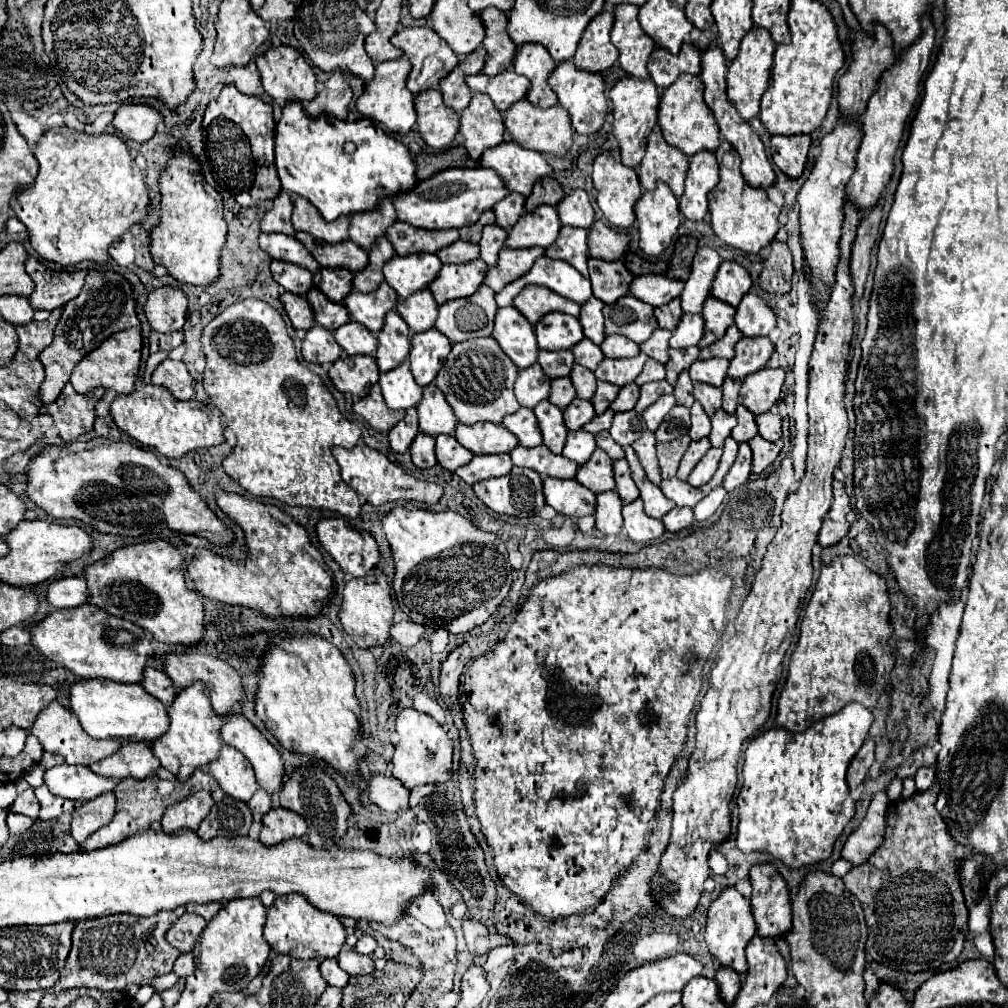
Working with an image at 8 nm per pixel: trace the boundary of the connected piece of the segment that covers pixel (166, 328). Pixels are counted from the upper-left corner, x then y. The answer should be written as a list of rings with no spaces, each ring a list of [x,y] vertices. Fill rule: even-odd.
[[[156,288],[148,294],[144,304],[144,316],[154,332],[170,334],[182,330],[186,320],[188,300],[178,288]]]

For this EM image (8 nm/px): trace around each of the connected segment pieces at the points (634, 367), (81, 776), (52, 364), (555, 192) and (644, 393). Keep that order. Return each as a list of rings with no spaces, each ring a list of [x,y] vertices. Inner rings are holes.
[[[638,354],[630,360],[604,360],[600,362],[600,366],[594,370],[594,376],[598,380],[616,384],[616,386],[626,386],[630,382],[634,382],[634,378],[642,372],[644,362],[648,360],[646,354]]]
[[[80,764],[54,766],[46,770],[44,782],[54,796],[62,796],[68,800],[80,800],[80,802],[94,800],[96,796],[104,792],[112,792],[116,788],[114,780],[102,778],[94,774],[90,768],[80,766]]]
[[[102,270],[88,272],[82,292],[74,300],[70,300],[62,310],[62,318],[54,332],[54,342],[46,350],[42,350],[42,354],[38,356],[46,370],[46,378],[38,390],[38,400],[42,404],[54,402],[60,396],[64,384],[70,380],[74,366],[86,354],[90,354],[94,348],[98,348],[106,338],[110,338],[112,334],[116,334],[120,330],[140,326],[138,316],[134,312],[132,294],[134,294],[134,290],[124,276],[120,276],[116,272],[102,272]]]
[[[546,176],[546,178],[540,178],[540,180],[534,184],[530,196],[526,198],[524,208],[526,208],[526,210],[534,210],[534,208],[540,206],[540,204],[556,206],[562,198],[564,198],[564,190],[560,188],[560,184],[558,184],[554,178]]]
[[[660,380],[660,382],[650,382],[650,384],[644,384],[640,386],[640,398],[636,402],[636,412],[644,412],[654,400],[658,400],[660,396],[664,394],[672,394],[672,386],[666,382],[666,380]]]

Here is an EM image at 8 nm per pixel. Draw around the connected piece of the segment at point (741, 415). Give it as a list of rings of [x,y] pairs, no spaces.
[[[738,406],[736,410],[736,418],[738,418],[738,424],[736,428],[732,430],[732,438],[736,442],[748,442],[750,438],[754,438],[758,434],[758,428],[756,428],[756,418],[750,410],[746,410],[744,406]]]

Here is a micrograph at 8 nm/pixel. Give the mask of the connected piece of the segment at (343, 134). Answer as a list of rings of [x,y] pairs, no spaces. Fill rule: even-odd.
[[[288,102],[276,124],[276,170],[282,188],[310,200],[326,222],[340,214],[374,210],[378,202],[396,192],[416,186],[416,166],[408,148],[376,126],[346,122],[322,114],[310,118],[300,102]],[[354,142],[356,152],[344,152],[344,144]]]

